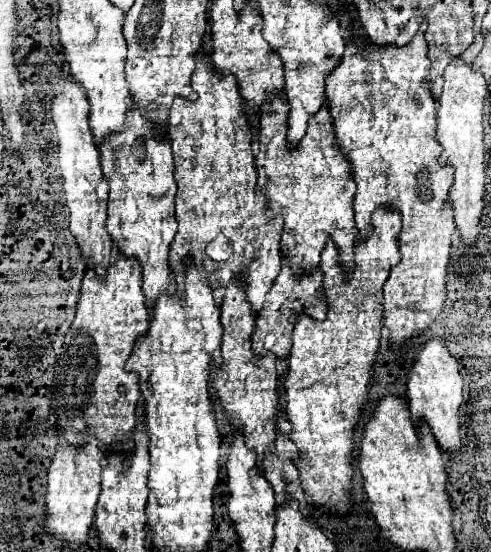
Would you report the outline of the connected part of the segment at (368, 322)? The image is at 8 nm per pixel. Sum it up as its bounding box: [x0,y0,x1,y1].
[284,206,400,514]

